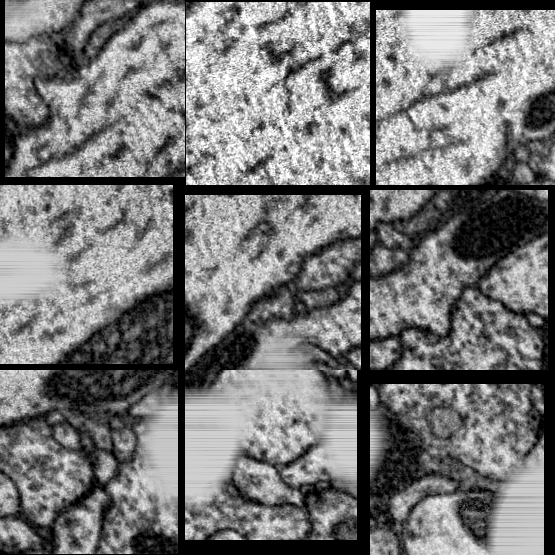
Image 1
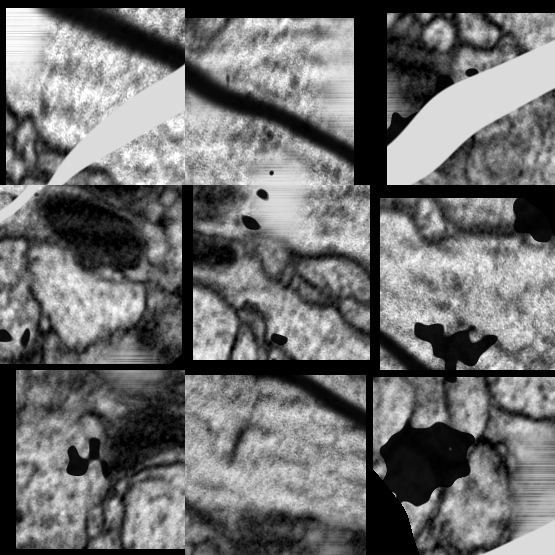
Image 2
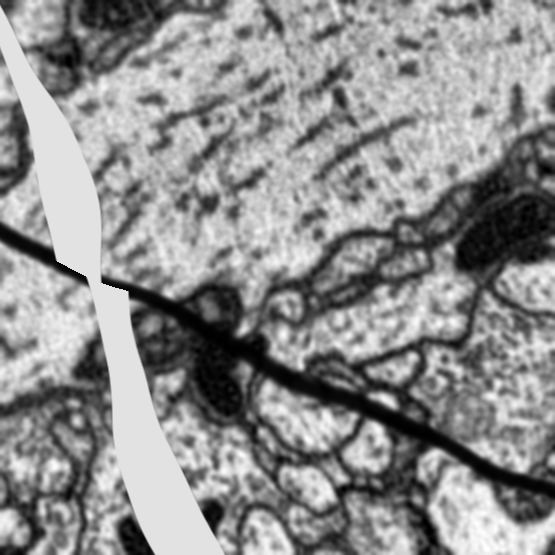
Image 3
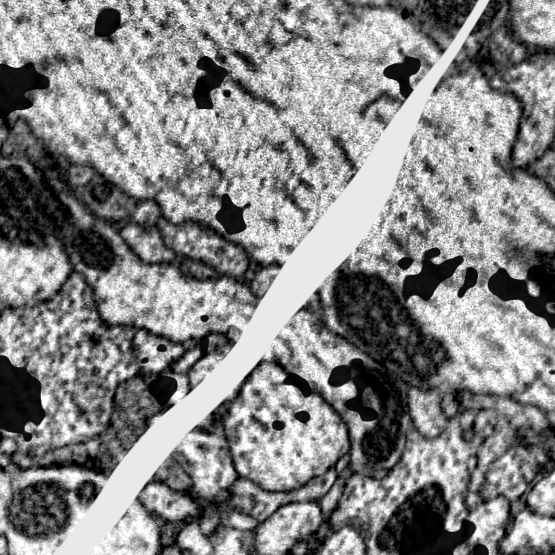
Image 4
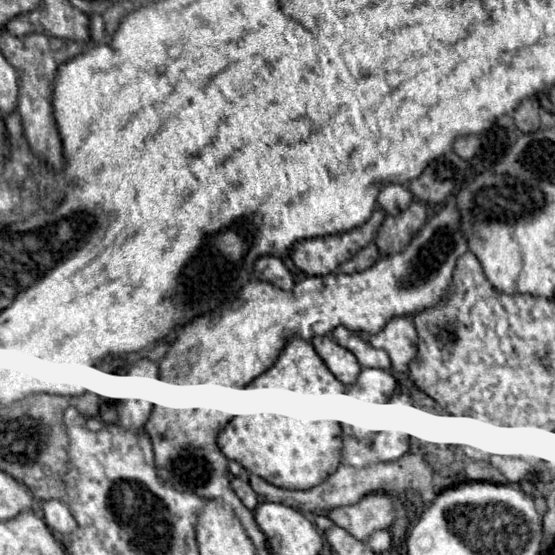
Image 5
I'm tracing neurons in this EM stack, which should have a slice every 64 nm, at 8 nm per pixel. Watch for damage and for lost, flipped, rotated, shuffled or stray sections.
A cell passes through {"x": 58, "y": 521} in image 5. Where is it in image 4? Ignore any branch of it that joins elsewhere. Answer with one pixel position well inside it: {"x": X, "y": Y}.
{"x": 484, "y": 526}

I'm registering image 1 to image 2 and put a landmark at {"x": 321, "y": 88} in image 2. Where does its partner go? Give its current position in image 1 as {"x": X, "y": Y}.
{"x": 170, "y": 78}

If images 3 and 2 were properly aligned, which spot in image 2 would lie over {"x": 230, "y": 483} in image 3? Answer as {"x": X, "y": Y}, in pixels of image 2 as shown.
{"x": 53, "y": 508}

